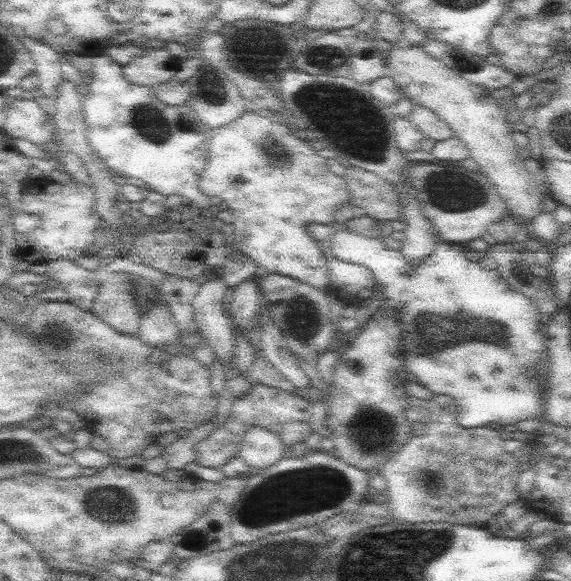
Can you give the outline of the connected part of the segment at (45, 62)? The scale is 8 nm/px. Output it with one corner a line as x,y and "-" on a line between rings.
30,36
23,37
21,42
36,62
36,75
39,77
41,95
55,99
64,81
61,68
63,59
59,51
56,51
50,44

